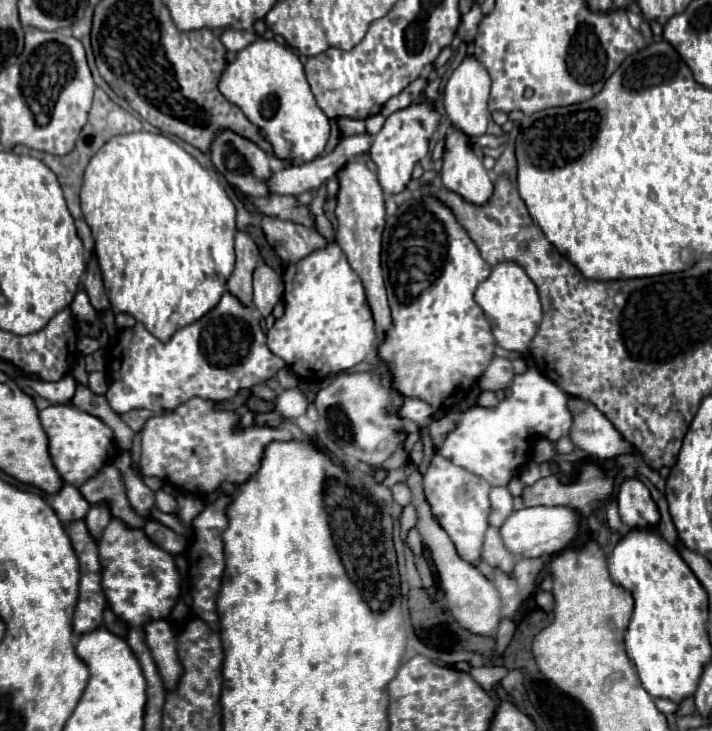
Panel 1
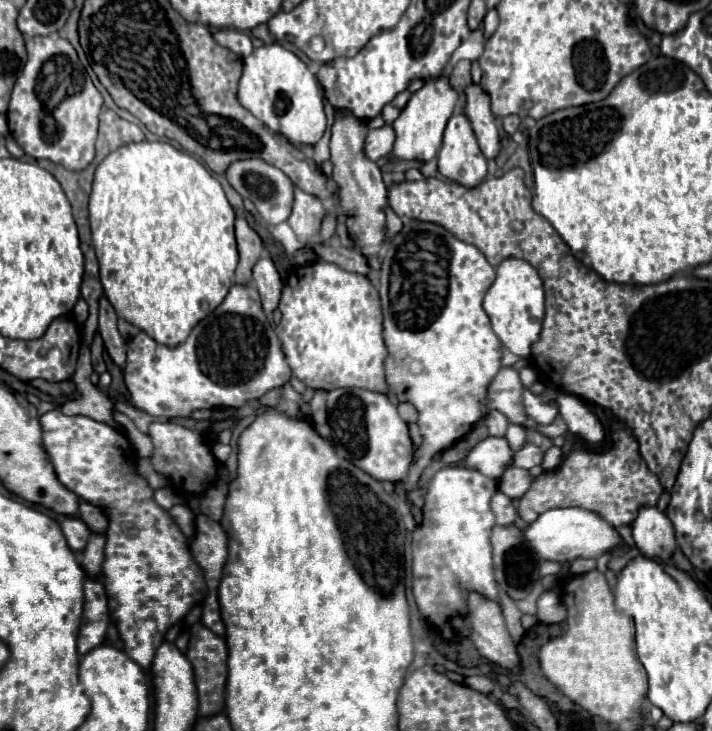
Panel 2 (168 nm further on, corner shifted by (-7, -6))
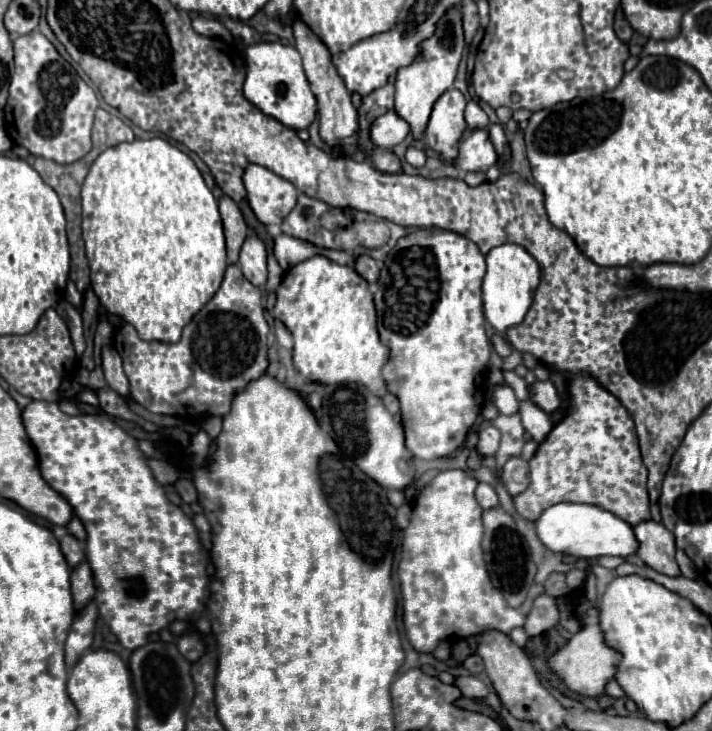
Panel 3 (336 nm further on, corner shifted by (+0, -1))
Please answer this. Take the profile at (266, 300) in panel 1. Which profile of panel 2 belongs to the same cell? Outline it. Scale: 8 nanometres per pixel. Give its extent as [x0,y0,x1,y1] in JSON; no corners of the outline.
[253,256,281,314]

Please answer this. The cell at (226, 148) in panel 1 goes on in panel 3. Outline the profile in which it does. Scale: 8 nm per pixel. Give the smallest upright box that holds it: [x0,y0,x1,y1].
[242,163,298,223]

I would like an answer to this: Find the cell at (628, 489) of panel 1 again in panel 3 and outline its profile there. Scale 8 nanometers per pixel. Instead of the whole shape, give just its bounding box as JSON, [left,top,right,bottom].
[634,519,680,577]

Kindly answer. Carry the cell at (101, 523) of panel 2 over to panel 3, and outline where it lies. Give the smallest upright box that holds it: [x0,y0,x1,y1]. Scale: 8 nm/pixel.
[66,517,86,541]

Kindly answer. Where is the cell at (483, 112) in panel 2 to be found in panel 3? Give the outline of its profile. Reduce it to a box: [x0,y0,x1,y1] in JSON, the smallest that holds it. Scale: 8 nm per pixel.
[454,129,498,171]

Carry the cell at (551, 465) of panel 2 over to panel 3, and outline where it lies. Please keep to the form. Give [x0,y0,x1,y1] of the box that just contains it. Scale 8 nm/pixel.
[520,401,552,443]

